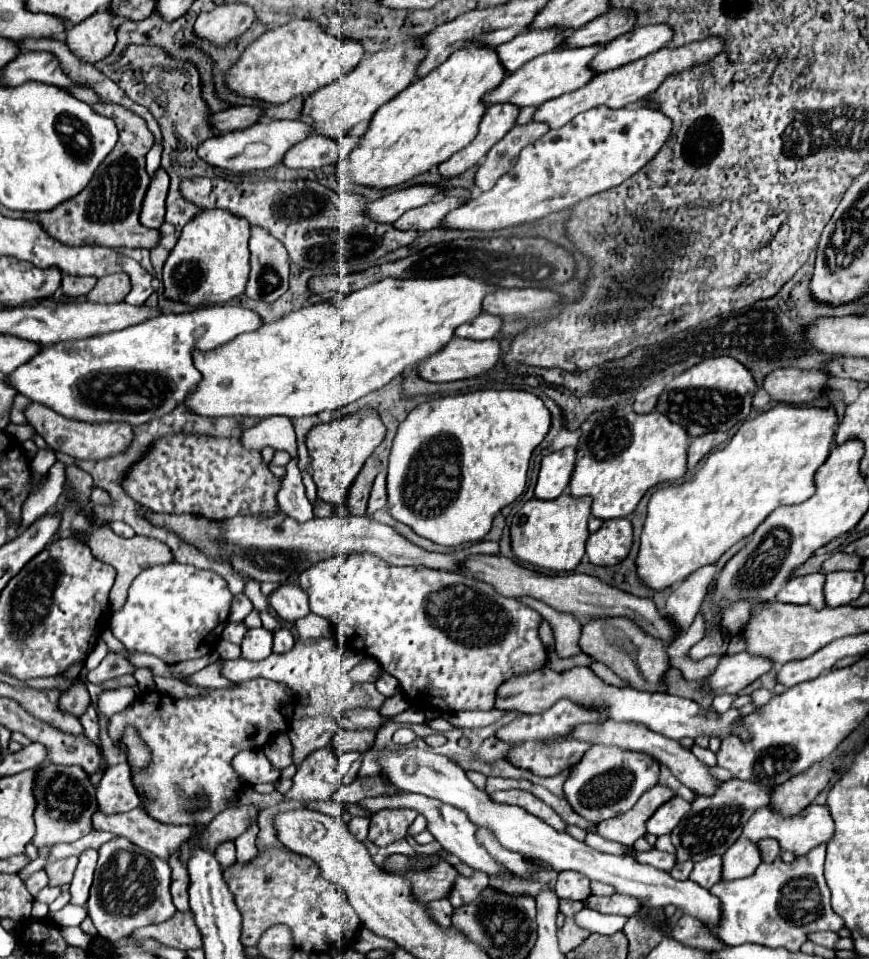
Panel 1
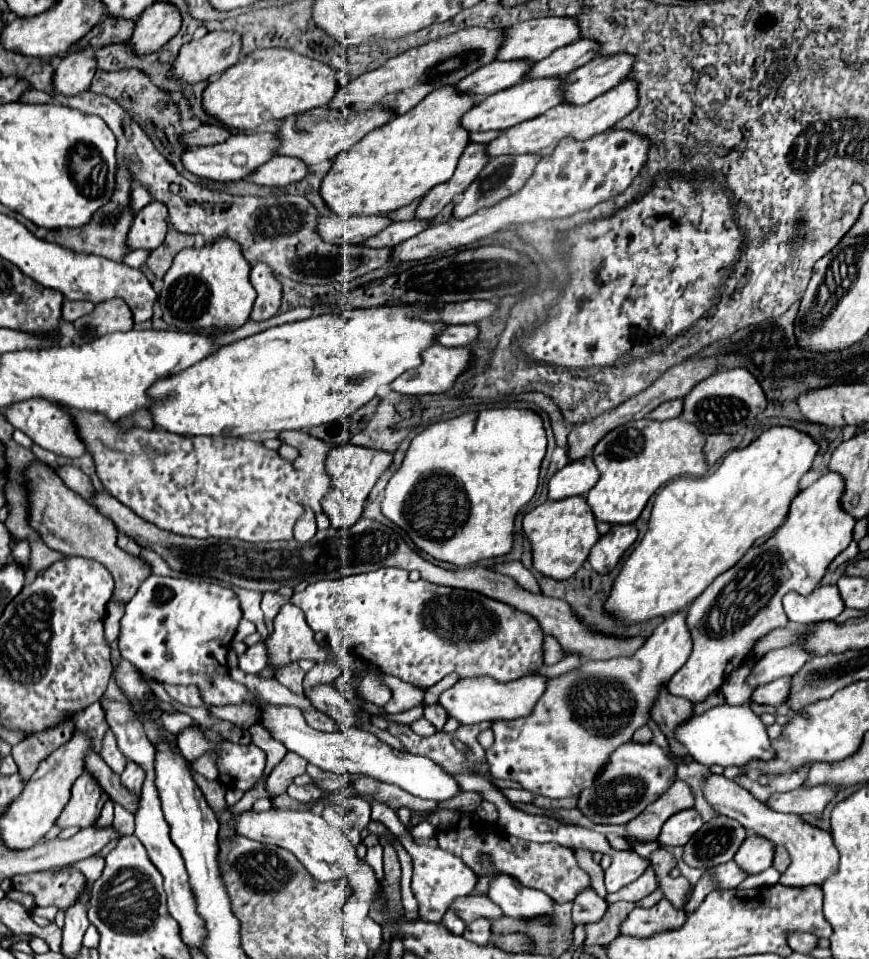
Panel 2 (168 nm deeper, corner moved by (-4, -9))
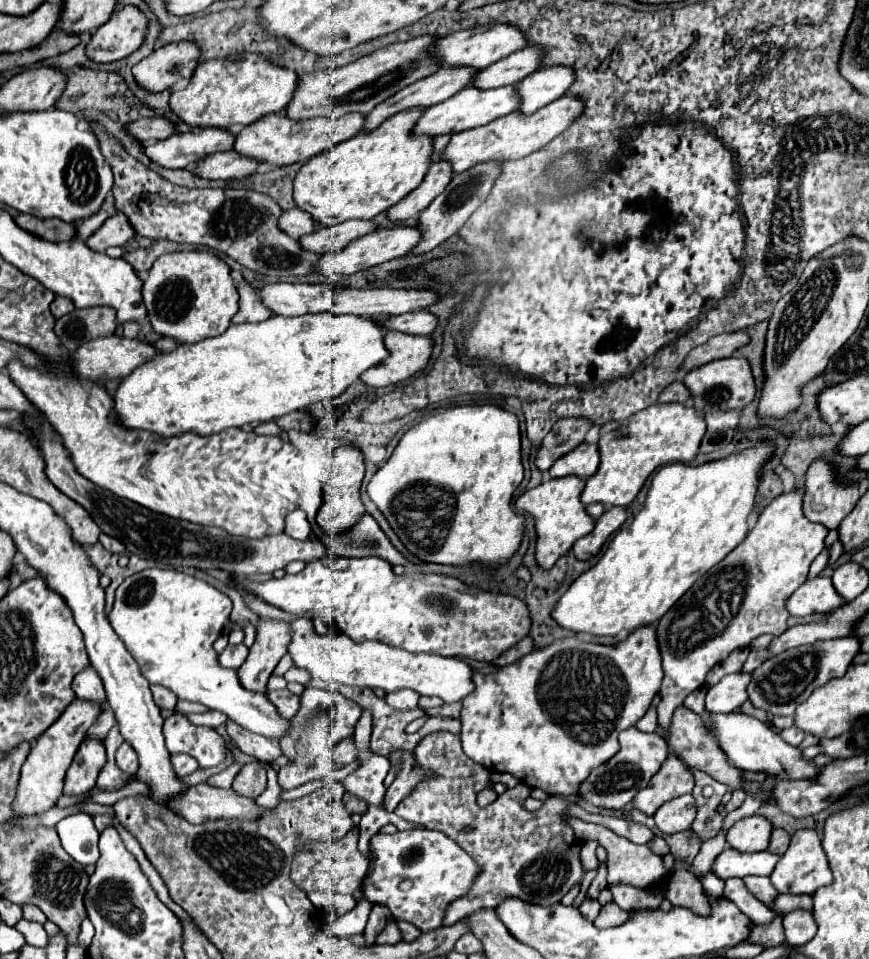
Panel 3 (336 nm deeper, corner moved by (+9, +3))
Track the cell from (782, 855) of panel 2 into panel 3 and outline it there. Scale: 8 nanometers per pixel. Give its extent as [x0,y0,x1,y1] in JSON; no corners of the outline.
[767,829,791,855]

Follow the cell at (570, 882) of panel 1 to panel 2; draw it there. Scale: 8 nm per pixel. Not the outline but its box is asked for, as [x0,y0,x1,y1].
[572,887,608,925]

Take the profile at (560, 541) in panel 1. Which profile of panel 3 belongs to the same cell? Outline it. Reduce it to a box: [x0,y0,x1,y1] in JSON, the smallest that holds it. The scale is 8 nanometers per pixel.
[515,477,595,569]

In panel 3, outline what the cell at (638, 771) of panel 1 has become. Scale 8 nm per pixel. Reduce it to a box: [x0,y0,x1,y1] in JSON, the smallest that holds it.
[581,727,669,809]

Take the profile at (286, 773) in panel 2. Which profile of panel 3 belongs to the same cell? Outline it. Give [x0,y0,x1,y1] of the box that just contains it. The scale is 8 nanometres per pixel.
[233,763,267,799]

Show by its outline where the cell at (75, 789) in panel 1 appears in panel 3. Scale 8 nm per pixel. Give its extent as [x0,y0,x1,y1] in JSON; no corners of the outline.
[63,737,107,795]

